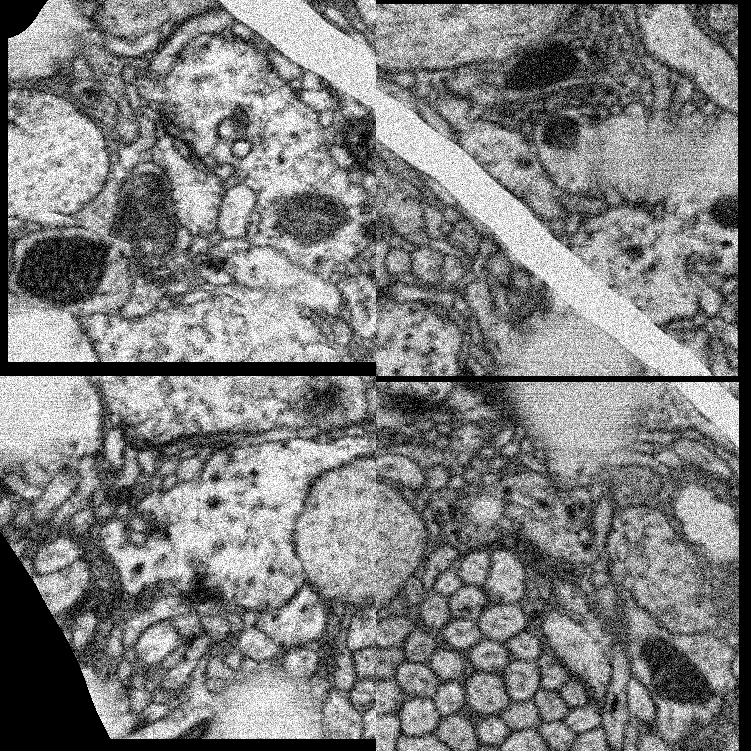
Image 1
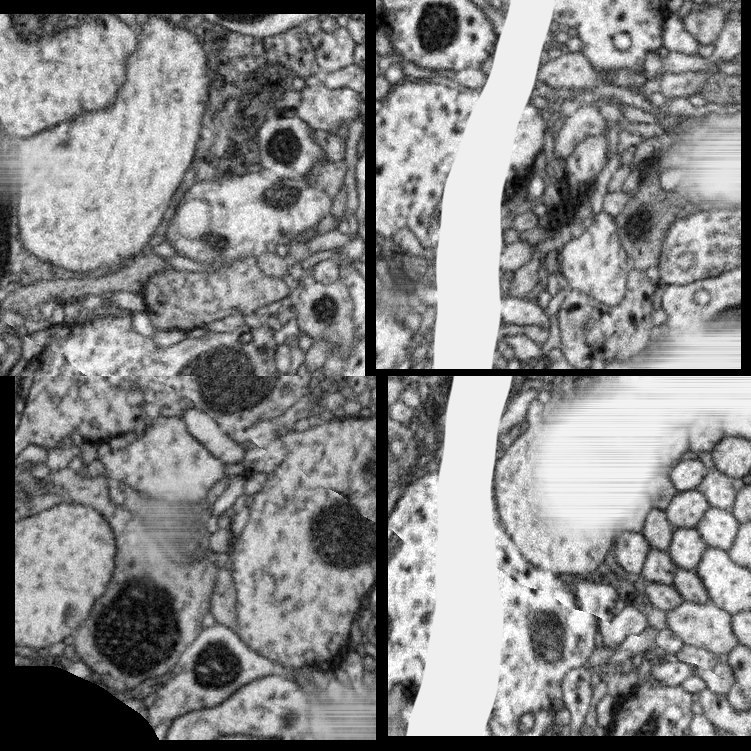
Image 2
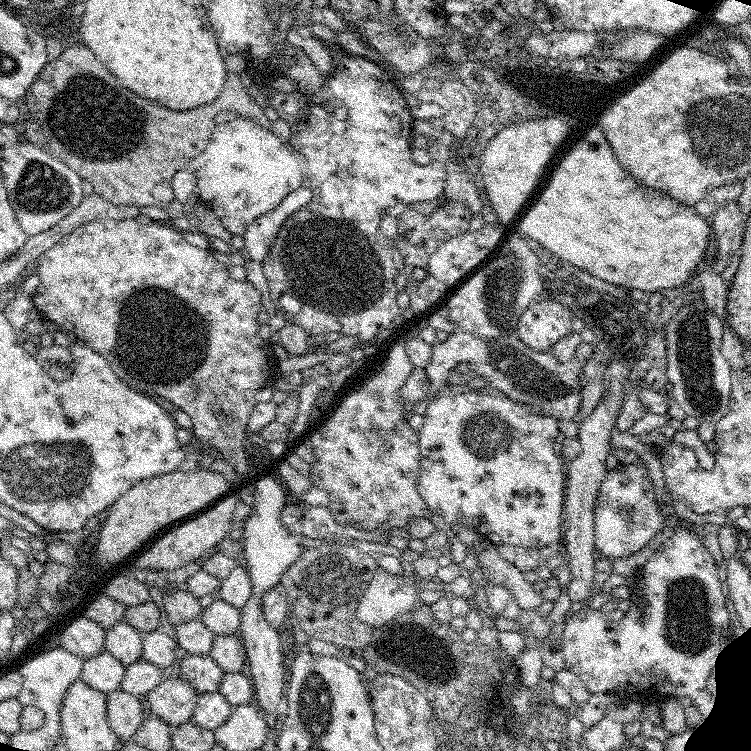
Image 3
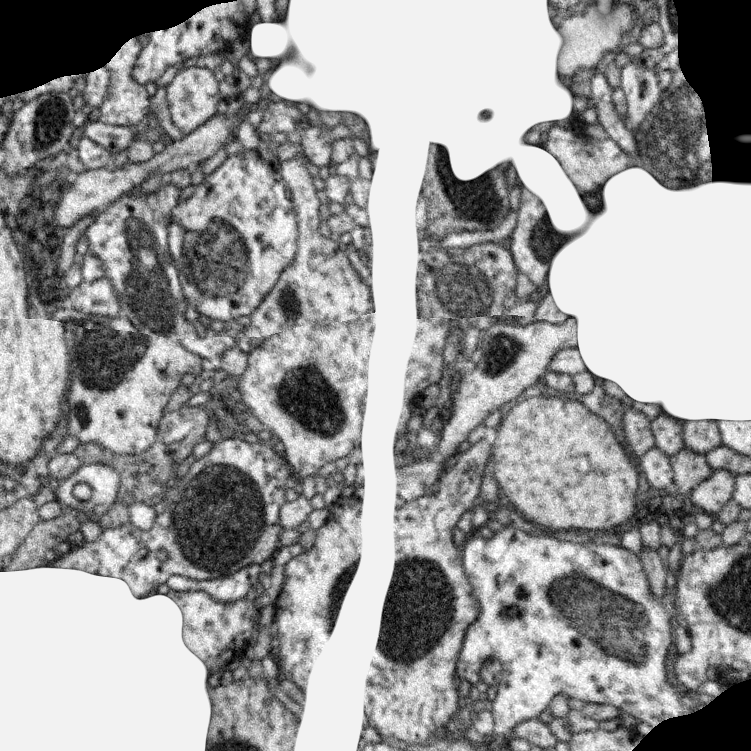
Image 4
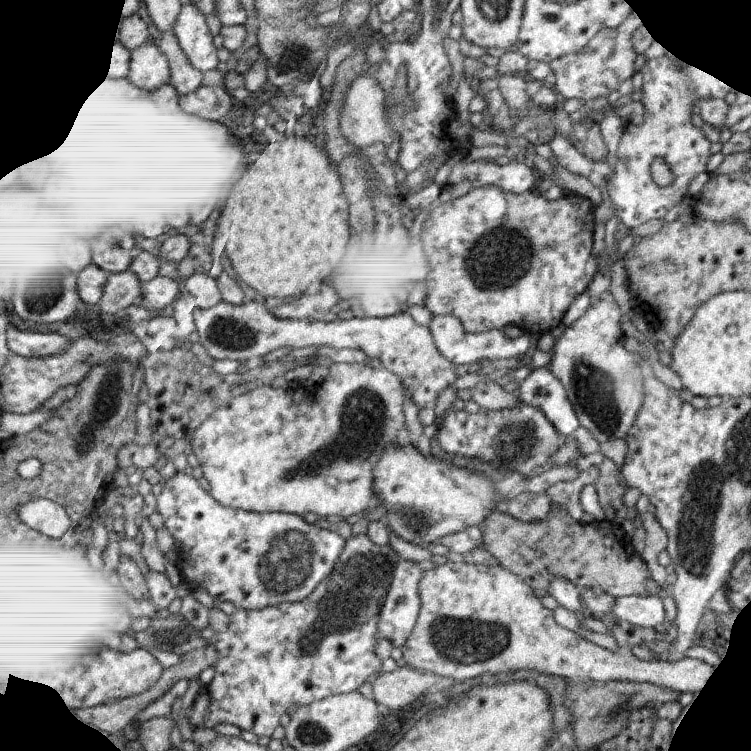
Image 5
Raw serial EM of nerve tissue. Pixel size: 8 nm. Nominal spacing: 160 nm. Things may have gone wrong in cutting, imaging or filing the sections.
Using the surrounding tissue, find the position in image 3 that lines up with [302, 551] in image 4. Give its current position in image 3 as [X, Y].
[253, 313]

